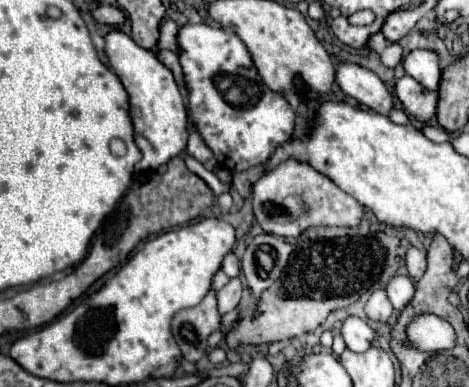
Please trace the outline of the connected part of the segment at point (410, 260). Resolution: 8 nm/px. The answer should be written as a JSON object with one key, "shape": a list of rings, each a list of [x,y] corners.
{"shape":[[[410,249],[408,255],[406,255],[406,267],[408,267],[408,273],[414,281],[418,281],[424,271],[426,271],[426,251],[422,249]]]}

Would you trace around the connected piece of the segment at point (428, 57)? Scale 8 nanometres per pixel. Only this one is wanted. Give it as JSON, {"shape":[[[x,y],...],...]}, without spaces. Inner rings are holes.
{"shape":[[[412,51],[402,61],[406,75],[414,77],[424,89],[438,91],[441,81],[439,57],[434,51]]]}

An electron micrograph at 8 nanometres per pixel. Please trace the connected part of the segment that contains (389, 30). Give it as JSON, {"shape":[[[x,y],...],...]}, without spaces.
{"shape":[[[420,7],[408,9],[408,11],[396,11],[396,13],[392,13],[392,15],[386,19],[384,27],[382,27],[384,37],[386,37],[390,43],[400,41],[400,39],[416,25],[416,21],[422,19],[426,13],[428,13],[428,11],[424,11],[424,9],[420,9]]]}

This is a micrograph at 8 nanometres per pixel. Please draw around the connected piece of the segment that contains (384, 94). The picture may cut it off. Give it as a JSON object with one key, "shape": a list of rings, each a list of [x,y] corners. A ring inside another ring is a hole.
{"shape":[[[352,61],[338,63],[336,83],[348,97],[368,105],[376,113],[388,115],[388,111],[392,109],[392,95],[388,93],[382,79],[374,71],[358,63]]]}

